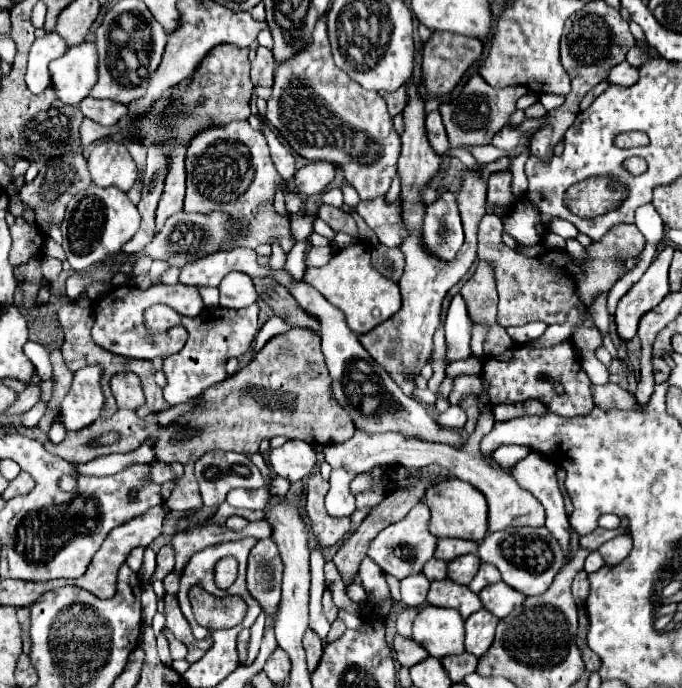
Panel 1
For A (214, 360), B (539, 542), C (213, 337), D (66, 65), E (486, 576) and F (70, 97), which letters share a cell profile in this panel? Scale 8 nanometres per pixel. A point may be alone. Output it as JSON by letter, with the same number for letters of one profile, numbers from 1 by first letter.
{"A":1,"B":2,"C":1,"D":3,"E":4,"F":3}

